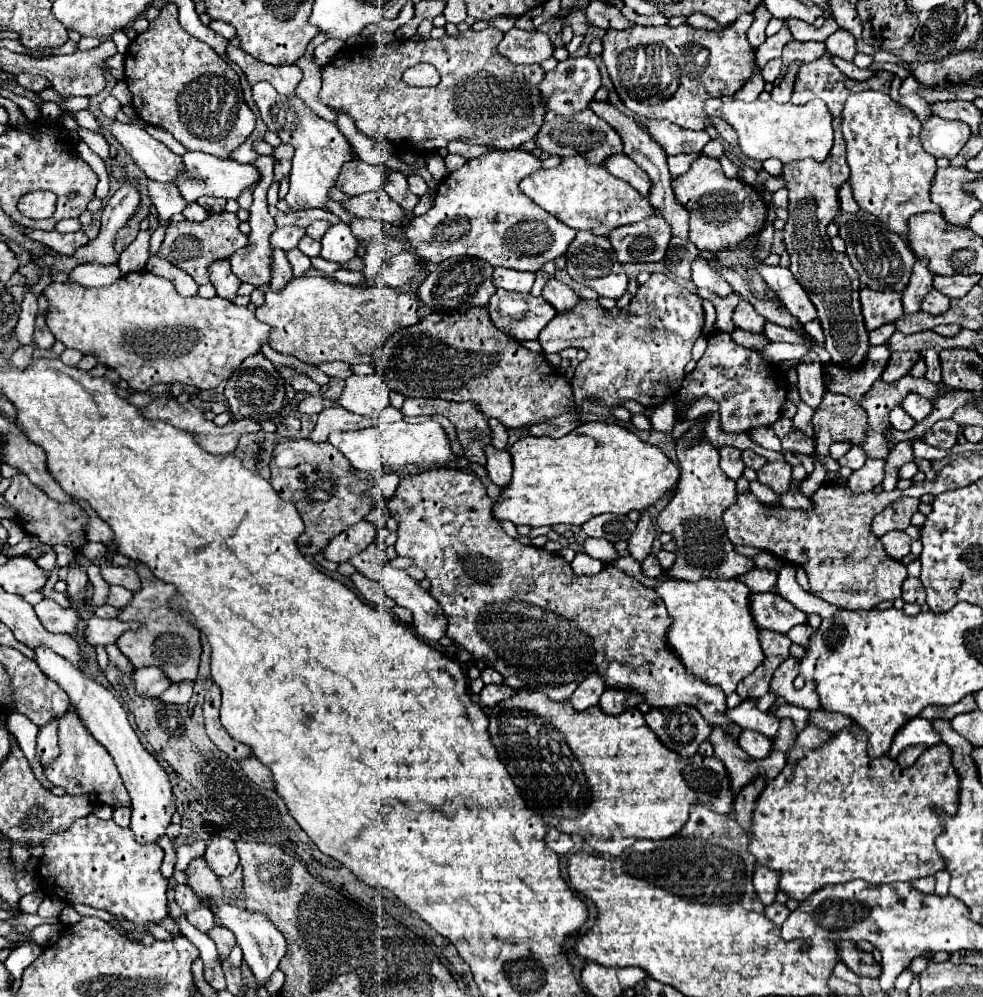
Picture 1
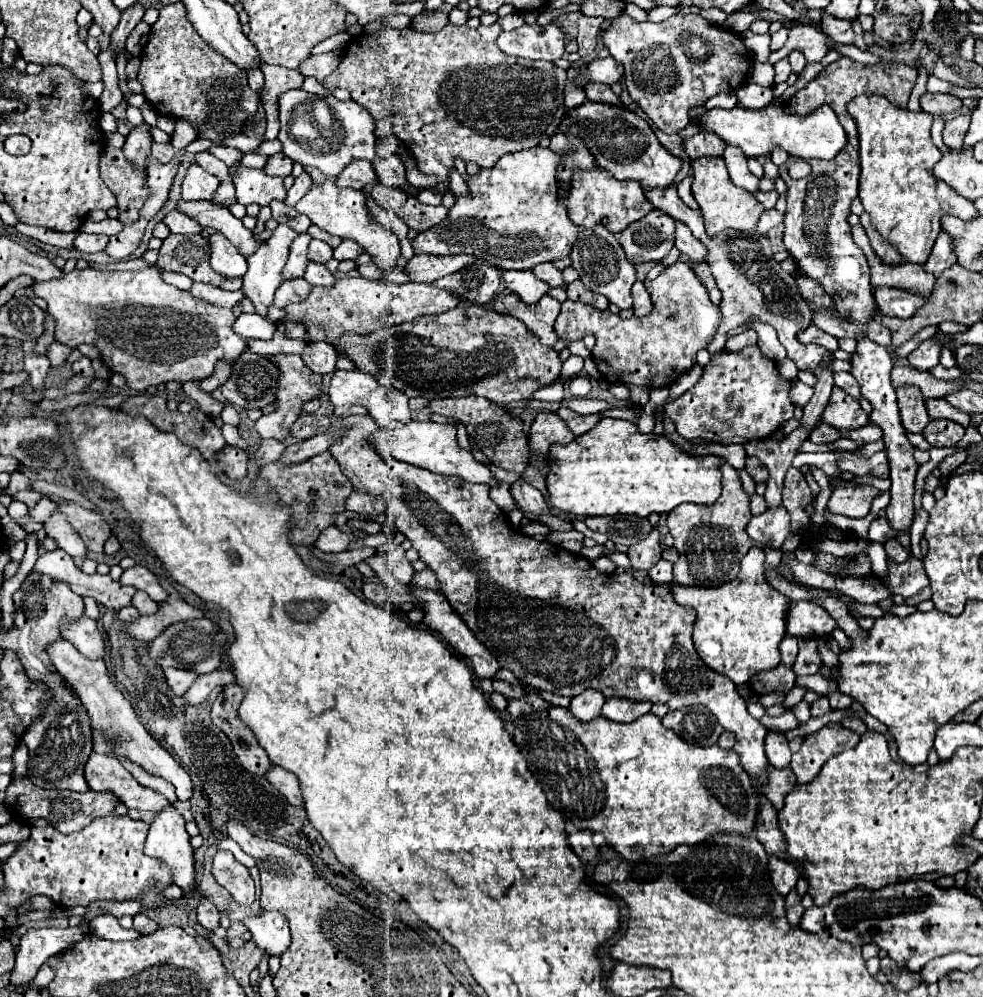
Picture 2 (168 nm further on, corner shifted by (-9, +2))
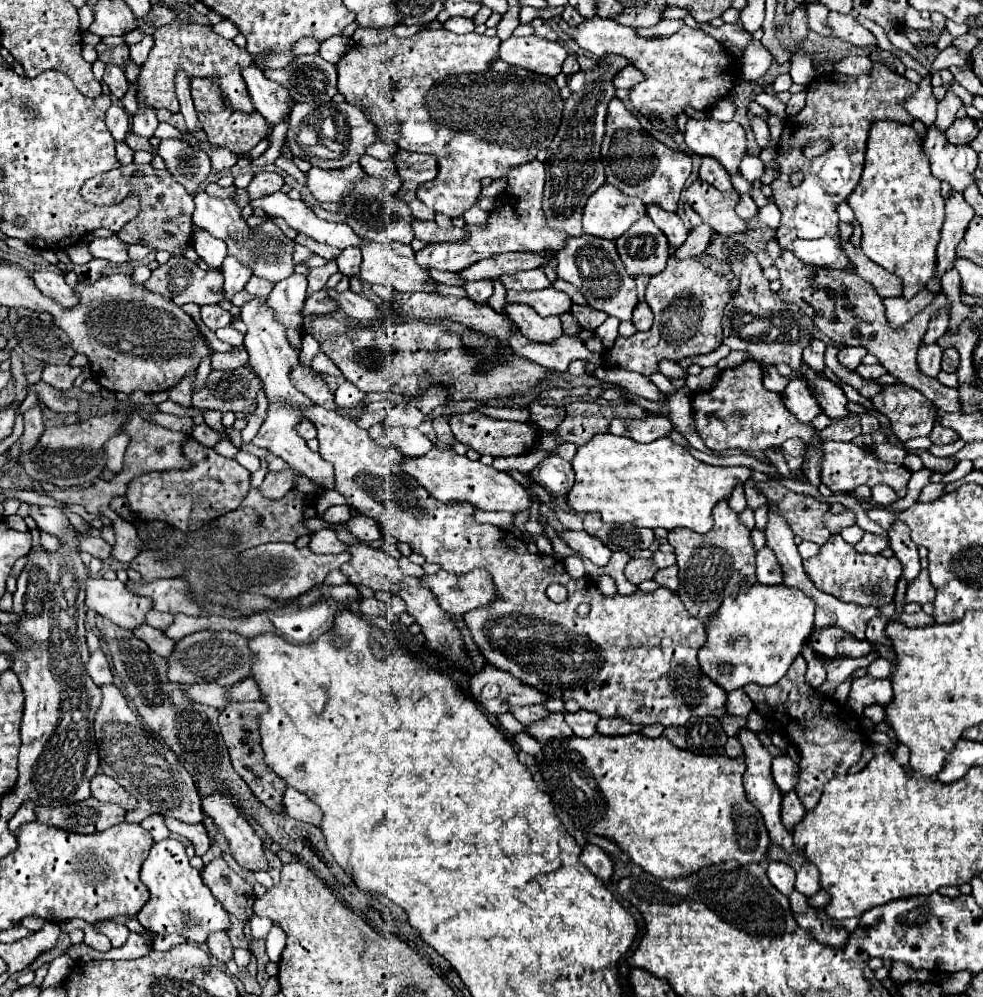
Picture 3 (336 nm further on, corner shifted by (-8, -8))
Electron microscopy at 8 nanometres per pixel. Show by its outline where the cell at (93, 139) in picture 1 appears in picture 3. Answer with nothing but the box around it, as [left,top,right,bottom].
[81,165,193,255]

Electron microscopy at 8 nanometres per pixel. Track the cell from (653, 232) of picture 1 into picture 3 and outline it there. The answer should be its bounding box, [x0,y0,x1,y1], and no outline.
[615,215,671,277]

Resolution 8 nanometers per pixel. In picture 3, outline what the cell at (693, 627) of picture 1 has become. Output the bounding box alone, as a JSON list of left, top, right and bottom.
[699,581,815,691]

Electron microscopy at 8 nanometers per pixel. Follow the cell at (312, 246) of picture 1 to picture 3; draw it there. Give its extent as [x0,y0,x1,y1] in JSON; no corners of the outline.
[307,261,337,293]

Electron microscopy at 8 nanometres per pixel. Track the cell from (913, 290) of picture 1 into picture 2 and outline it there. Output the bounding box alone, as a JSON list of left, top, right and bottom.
[924,231,956,277]

